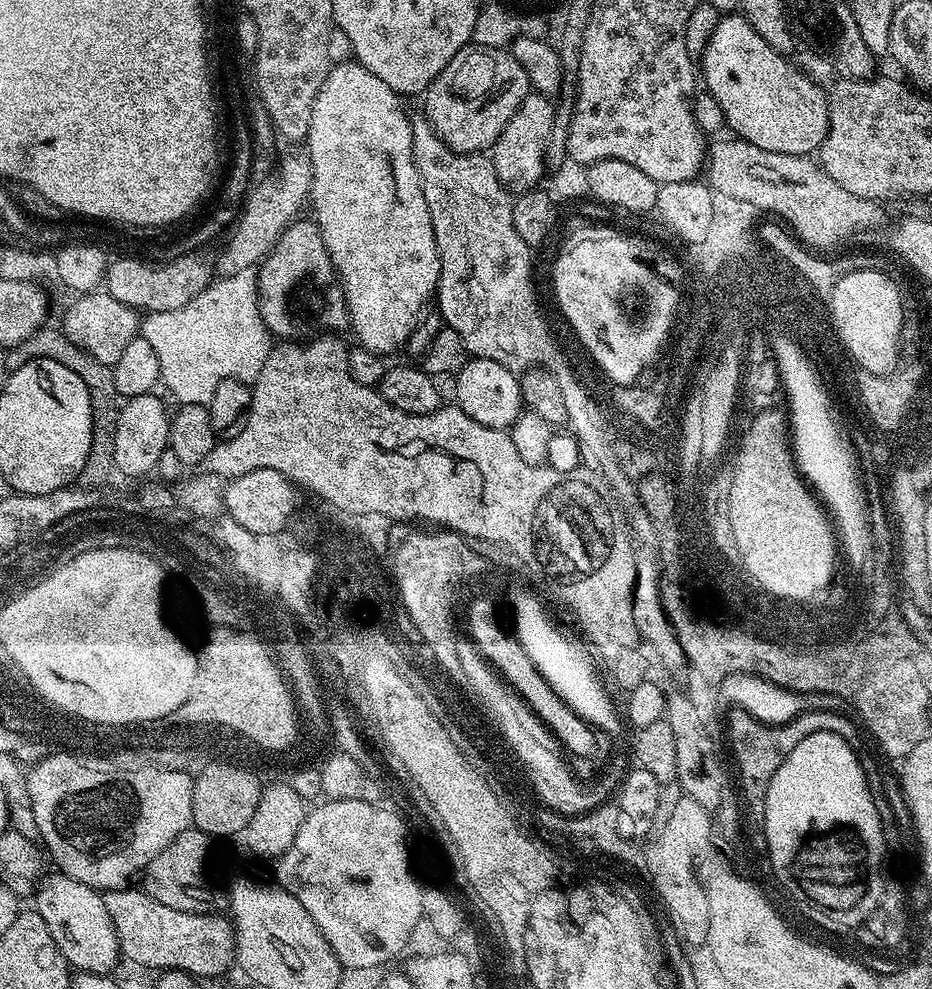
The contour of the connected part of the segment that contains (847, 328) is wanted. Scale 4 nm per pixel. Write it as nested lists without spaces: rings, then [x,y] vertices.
[[[878,269],[858,270],[850,273],[848,280],[841,280],[840,288],[834,290],[834,319],[838,329],[840,329],[840,336],[846,338],[842,343],[843,351],[852,356],[854,363],[878,370],[887,368],[896,353],[896,349],[899,348],[900,342],[898,329],[901,328],[901,317],[898,314],[900,308],[896,300],[896,290],[900,284],[888,276],[890,275],[887,271]]]

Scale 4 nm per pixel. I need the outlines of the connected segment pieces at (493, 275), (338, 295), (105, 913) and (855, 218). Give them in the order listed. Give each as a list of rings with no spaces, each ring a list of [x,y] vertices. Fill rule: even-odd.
[[[423,118],[412,126],[412,153],[438,246],[440,280],[436,283],[434,300],[440,303],[441,321],[462,338],[469,357],[493,360],[517,374],[547,365],[552,356],[552,336],[532,285],[534,252],[514,230],[513,197],[498,178],[491,159],[478,152],[455,152]]]
[[[297,219],[289,224],[281,234],[280,241],[272,247],[272,252],[259,265],[256,277],[256,293],[260,317],[269,333],[280,342],[307,342],[317,335],[316,324],[328,334],[340,334],[349,327],[348,303],[344,297],[344,286],[336,275],[330,254],[322,240],[318,226],[311,219]]]
[[[63,874],[55,875],[49,875],[39,885],[35,893],[37,896],[34,911],[42,914],[42,922],[50,926],[50,934],[54,934],[58,950],[62,950],[73,969],[81,972],[111,973],[111,968],[116,963],[121,963],[122,953],[118,934],[114,930],[114,922],[110,920],[110,910],[106,910],[103,895],[97,889],[74,878]]]
[[[739,138],[731,139],[717,139],[717,144],[713,148],[711,145],[706,152],[707,183],[725,201],[750,202],[754,210],[761,208],[764,212],[773,212],[789,224],[789,229],[804,232],[805,245],[817,244],[820,248],[836,244],[855,232],[870,232],[883,226],[883,203],[850,194],[850,190],[838,186],[815,159],[798,154],[778,154]]]

